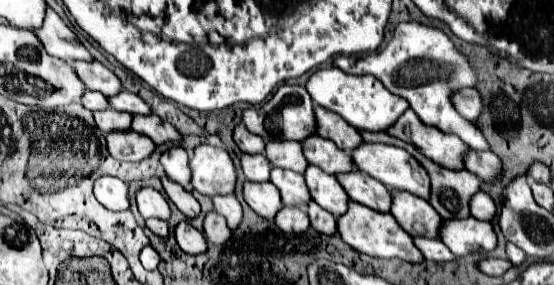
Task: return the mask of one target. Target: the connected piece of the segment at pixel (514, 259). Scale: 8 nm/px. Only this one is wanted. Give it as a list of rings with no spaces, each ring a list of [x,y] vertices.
[[[506,242],[506,254],[508,254],[508,260],[514,266],[520,266],[524,262],[524,258],[526,258],[526,254],[520,248],[516,248],[512,242]]]

